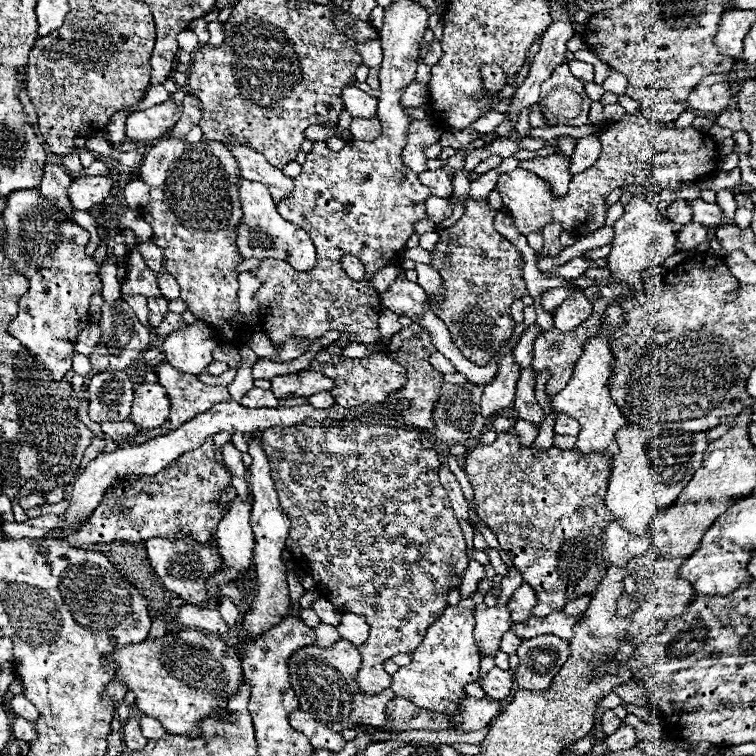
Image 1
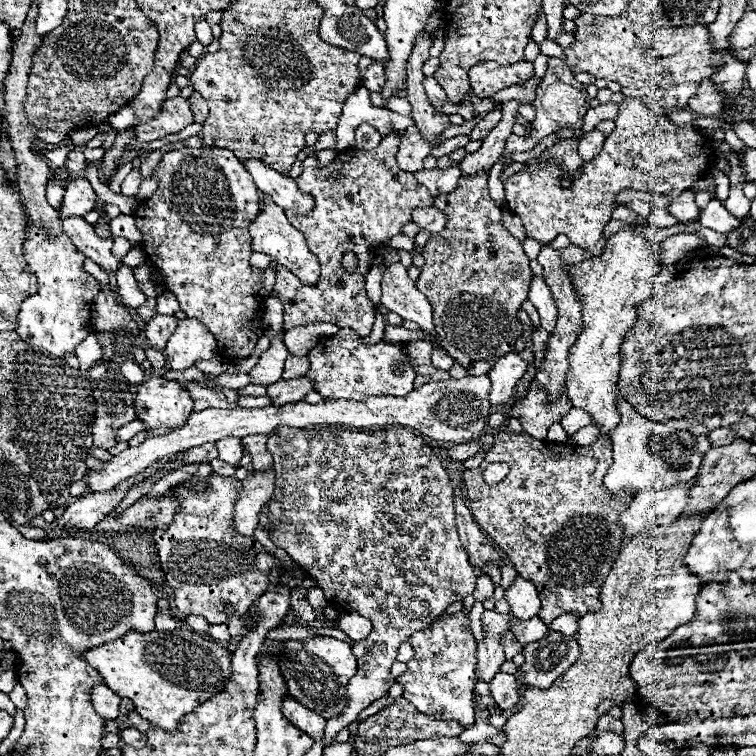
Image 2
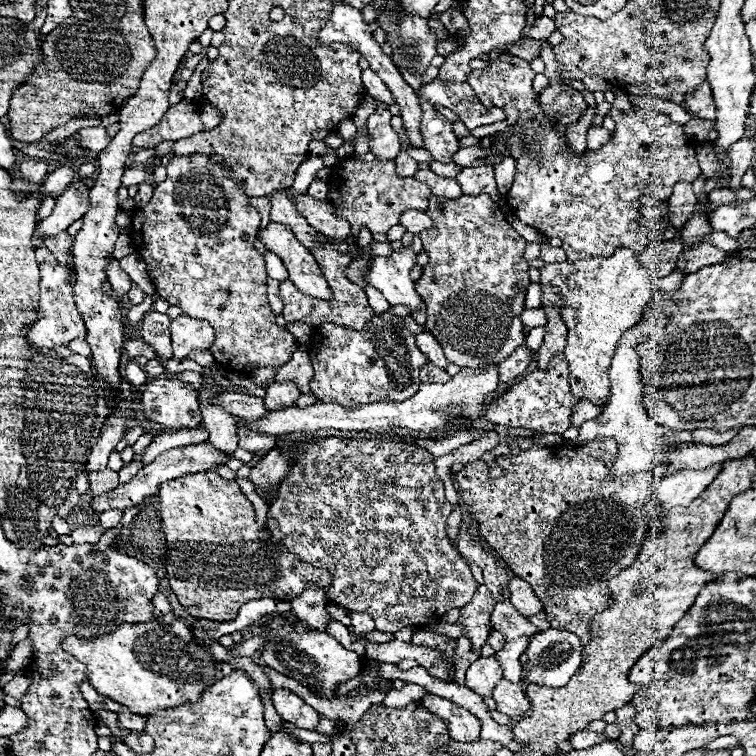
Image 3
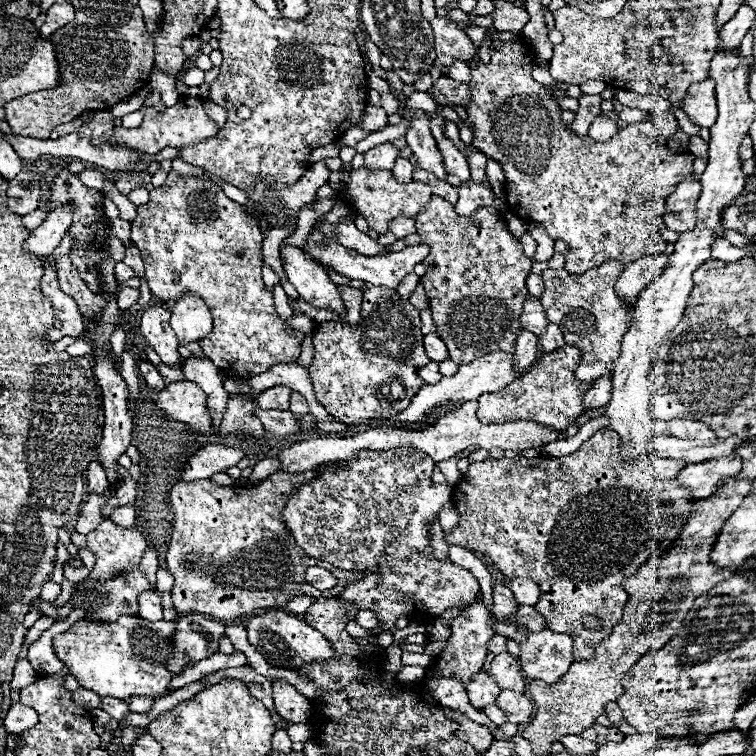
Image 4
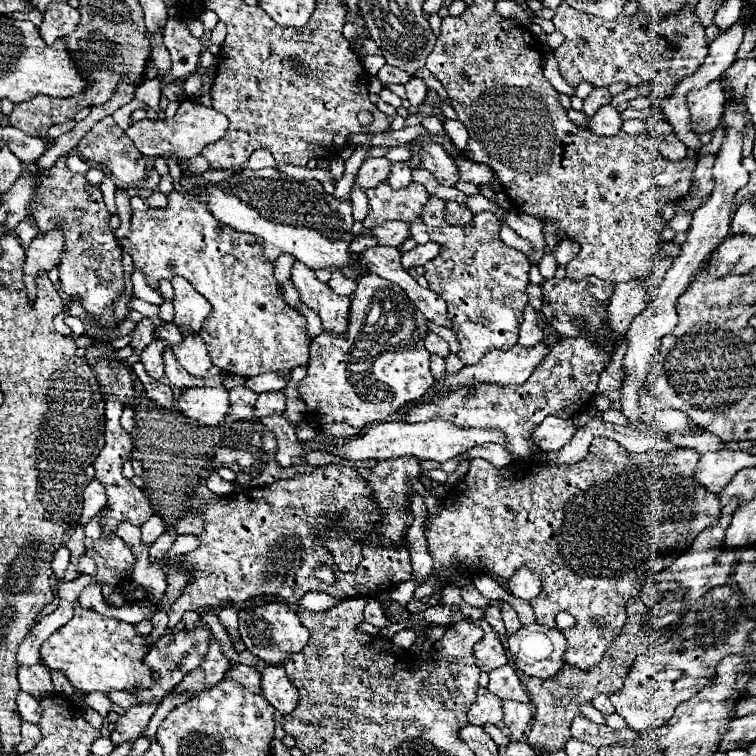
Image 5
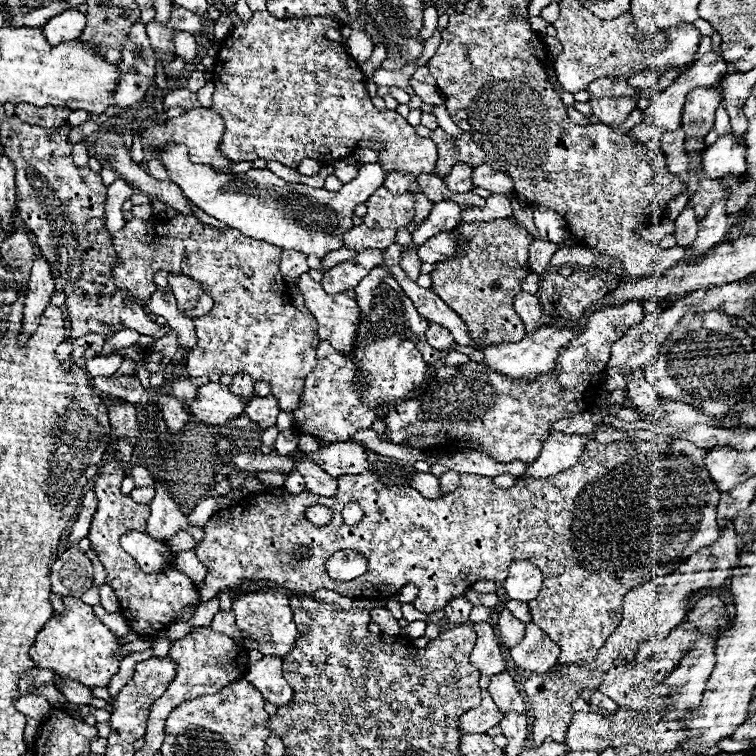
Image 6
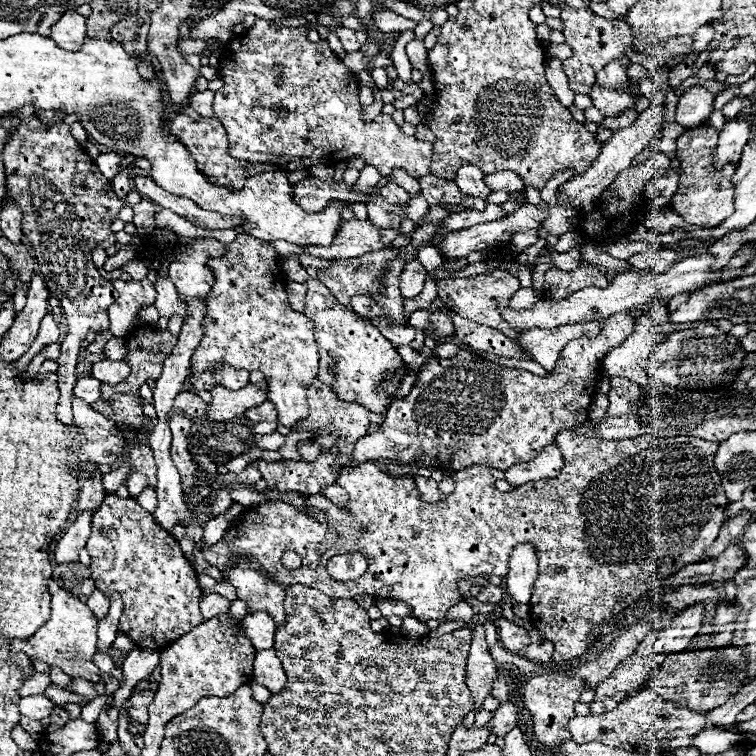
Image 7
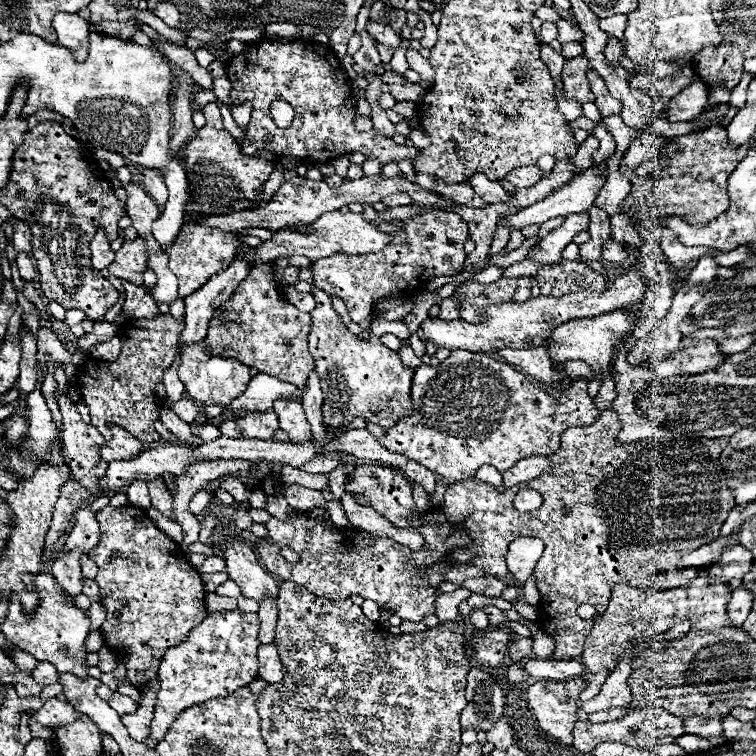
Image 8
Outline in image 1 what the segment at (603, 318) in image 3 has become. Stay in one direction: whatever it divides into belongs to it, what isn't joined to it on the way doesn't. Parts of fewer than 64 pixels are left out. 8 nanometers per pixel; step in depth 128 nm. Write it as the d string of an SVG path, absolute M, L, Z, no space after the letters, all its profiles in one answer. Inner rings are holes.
M634 196L632 202L626 206L622 218L618 218L618 222L614 224L612 250L606 256L606 268L610 270L608 278L614 278L616 284L624 282L632 288L628 294L622 294L622 298L646 292L644 272L656 264L662 264L668 256L674 254L674 238L676 232L672 228L672 222L664 220L652 202ZM612 302L606 310L604 310L604 320L602 320L602 328L598 330L596 338L590 338L584 344L582 356L578 358L576 366L574 366L574 374L570 378L570 382L566 384L564 390L560 390L554 398L552 398L552 406L558 412L566 412L572 418L576 418L582 426L580 434L578 434L578 442L576 448L578 452L608 452L612 458L618 454L618 444L616 444L616 430L620 430L626 420L620 414L620 408L614 404L614 400L610 398L610 378L614 374L614 356L610 354L610 334L612 330L620 328L626 322L626 312L620 306L620 302Z

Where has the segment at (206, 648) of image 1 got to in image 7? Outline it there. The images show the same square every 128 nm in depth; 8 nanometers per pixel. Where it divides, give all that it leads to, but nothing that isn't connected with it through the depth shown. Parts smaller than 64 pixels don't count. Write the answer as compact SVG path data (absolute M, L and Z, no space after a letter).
M48 580L48 590L52 594L52 612L50 612L50 620L30 638L20 640L14 638L12 640L12 648L16 652L24 652L30 658L38 658L50 666L58 666L62 668L64 674L72 676L72 678L84 678L88 682L98 682L98 668L92 664L92 656L96 654L96 626L98 620L94 618L92 610L80 602L74 594L66 592L62 586L58 586L54 580Z

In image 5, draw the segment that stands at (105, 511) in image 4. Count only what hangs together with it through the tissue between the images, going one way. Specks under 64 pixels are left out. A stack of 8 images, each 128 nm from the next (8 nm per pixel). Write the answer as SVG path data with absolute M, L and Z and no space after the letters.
M96 516L96 518L92 518L92 522L88 522L86 526L84 526L84 532L86 532L86 538L88 540L98 540L100 536L102 536L102 530L100 530L100 518Z

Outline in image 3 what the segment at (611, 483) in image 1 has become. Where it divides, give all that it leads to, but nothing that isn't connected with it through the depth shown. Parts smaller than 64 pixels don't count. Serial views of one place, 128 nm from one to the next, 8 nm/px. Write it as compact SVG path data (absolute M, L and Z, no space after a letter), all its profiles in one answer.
M670 272L668 276L654 280L654 290L660 292L660 296L652 296L652 302L646 306L642 322L638 322L636 326L628 328L616 348L616 354L612 358L612 366L608 370L610 374L610 400L606 404L606 408L602 410L602 414L598 418L592 418L588 422L584 422L580 426L580 436L574 440L578 444L584 444L588 440L594 440L598 436L610 436L616 438L618 442L618 458L612 466L610 476L618 478L624 474L634 474L634 472L642 472L642 470L652 470L654 466L666 464L666 446L670 446L670 442L680 442L678 438L674 438L674 432L660 426L646 410L644 406L644 396L642 396L642 376L640 376L640 360L638 360L638 352L636 346L648 342L654 336L664 334L664 328L670 322L670 312L658 312L652 310L656 306L656 302L660 300L676 300L676 292L680 290L684 280L684 272Z

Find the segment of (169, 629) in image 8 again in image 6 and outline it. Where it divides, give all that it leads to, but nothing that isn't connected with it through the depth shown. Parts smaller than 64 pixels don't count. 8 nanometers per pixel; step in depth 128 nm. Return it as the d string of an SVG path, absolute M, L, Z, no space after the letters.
M112 440L106 452L102 472L94 484L98 508L92 518L88 540L106 570L106 584L116 590L116 596L120 600L120 614L126 618L132 632L136 632L142 638L156 638L162 630L174 624L174 618L182 610L198 604L198 590L196 590L196 584L184 572L178 572L172 562L168 564L166 570L158 574L144 574L138 562L130 554L126 554L126 550L122 550L120 546L122 534L126 534L128 530L146 532L146 520L150 514L150 506L138 504L130 496L120 492L120 482L124 480L124 474L120 472L118 462L114 460L114 452L116 452L116 442Z

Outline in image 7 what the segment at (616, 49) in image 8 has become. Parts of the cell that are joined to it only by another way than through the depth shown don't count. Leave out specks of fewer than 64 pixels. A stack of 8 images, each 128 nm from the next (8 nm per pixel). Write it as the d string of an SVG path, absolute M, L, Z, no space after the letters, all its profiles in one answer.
M626 56L608 62L596 76L596 84L606 88L620 88L622 82L626 82L626 68L630 66L630 60Z

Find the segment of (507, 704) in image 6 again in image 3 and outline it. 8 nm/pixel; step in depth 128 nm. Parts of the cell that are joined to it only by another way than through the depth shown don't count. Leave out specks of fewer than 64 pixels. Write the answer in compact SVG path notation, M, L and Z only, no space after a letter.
M512 602L496 604L492 612L492 624L498 632L506 636L504 648L496 652L496 660L500 662L500 668L504 670L504 678L514 684L520 684L522 664L518 664L518 658L526 650L530 636L534 636L538 628L518 610L514 610Z

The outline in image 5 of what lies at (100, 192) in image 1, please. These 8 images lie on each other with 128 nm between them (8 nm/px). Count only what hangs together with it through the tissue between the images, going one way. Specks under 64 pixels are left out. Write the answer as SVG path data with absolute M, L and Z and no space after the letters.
M50 230L48 234L36 236L26 250L26 288L28 288L28 298L30 302L36 298L36 280L40 272L50 272L52 268L58 266L62 256L62 232L60 230Z

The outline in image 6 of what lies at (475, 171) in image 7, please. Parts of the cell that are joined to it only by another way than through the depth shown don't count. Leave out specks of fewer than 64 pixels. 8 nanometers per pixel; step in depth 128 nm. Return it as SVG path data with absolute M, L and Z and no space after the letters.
M458 164L452 168L452 172L448 176L444 176L444 184L454 192L470 192L470 190L474 190L472 170L474 168L468 164Z

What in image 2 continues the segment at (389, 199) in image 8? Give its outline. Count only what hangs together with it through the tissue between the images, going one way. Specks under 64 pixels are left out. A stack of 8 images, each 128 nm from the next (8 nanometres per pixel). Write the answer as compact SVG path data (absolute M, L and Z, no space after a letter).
M414 124L408 126L398 146L398 154L396 154L400 170L412 172L412 174L422 170L422 162L430 152L432 152L432 146L424 138L420 138L418 128Z

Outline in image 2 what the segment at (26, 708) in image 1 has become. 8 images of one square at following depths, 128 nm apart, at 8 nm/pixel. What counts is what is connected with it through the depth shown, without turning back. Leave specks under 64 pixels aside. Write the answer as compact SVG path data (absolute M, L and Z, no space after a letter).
M16 682L16 686L12 688L12 692L8 692L8 696L10 696L10 700L16 704L16 708L20 708L20 710L24 710L26 708L26 690L22 688L22 684L20 682Z

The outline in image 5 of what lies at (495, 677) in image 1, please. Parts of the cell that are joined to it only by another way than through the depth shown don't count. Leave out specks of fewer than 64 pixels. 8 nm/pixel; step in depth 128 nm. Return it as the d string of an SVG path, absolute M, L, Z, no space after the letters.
M504 700L504 722L506 722L506 728L510 730L512 742L522 740L524 732L528 730L530 718L532 718L532 706L530 704Z

